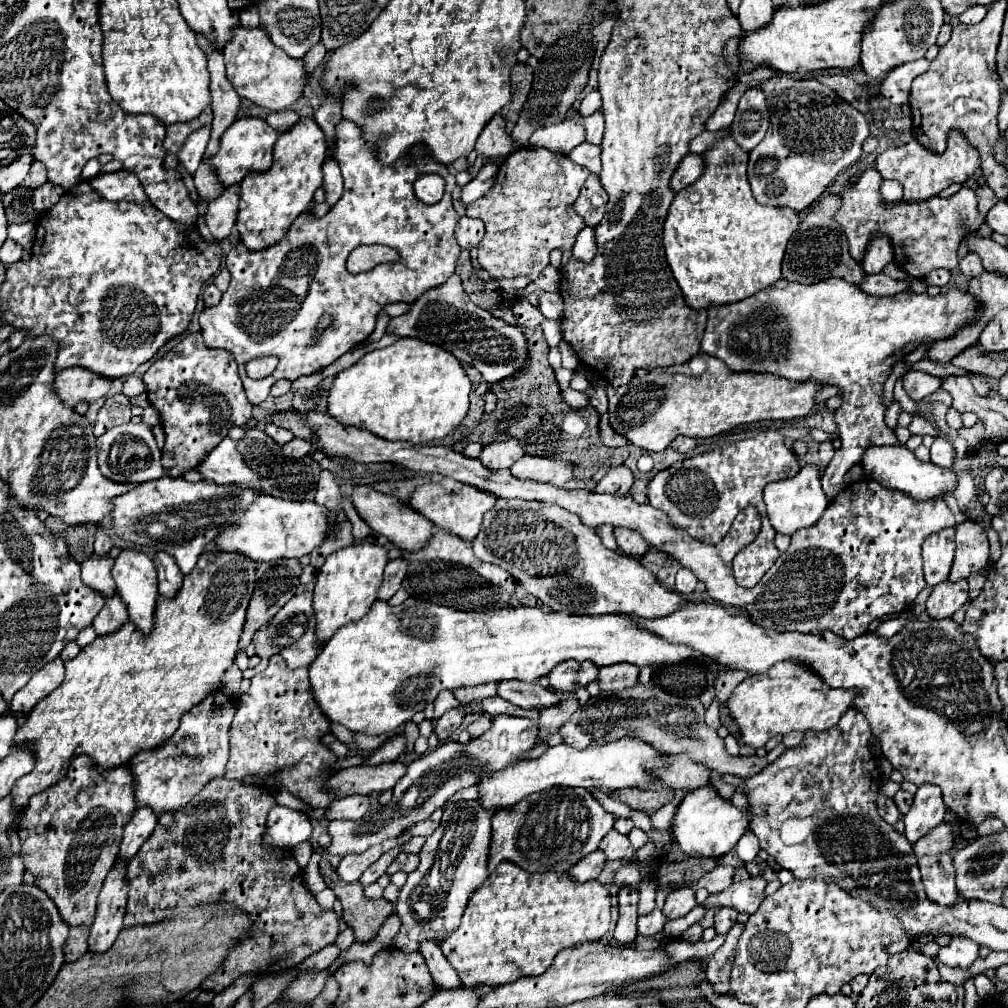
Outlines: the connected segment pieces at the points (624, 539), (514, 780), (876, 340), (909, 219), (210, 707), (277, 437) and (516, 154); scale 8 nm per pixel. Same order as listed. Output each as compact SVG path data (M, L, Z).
M615 527L615 537L617 537L617 543L619 543L619 549L625 553L625 555L631 555L631 557L643 557L647 551L649 551L649 543L639 535L635 533L633 529L623 529L623 527Z
M623 737L619 741L591 745L587 749L575 749L567 743L561 743L557 747L549 747L539 759L519 761L519 765L511 765L511 769L501 769L499 773L481 773L481 779L477 781L479 805L485 809L509 809L523 797L551 787L597 787L617 791L625 787L647 785L653 779L643 765L657 759L657 749L635 737Z
M779 279L771 287L757 291L755 295L743 301L711 307L707 329L701 341L701 351L721 359L731 371L771 373L797 383L815 381L819 385L833 385L839 389L843 403L835 411L835 423L839 427L841 449L835 451L835 457L831 459L821 477L825 495L833 499L845 487L843 481L845 473L853 465L861 463L863 453L869 447L901 445L895 437L895 431L889 429L883 421L883 415L887 411L883 403L883 385L895 365L891 363L891 359L907 355L921 345L929 345L939 339L949 339L963 325L977 321L977 317L979 317L979 301L975 301L975 297L971 297L967 291L959 287L949 289L949 293L945 295L939 293L937 297L929 297L927 293L917 295L913 291L903 291L891 297L879 297L879 295L867 295L857 285L851 285L847 281L825 279L815 285L801 285L801 283L789 283L787 279Z
M867 169L855 185L851 185L847 191L841 193L841 207L835 213L835 221L843 227L847 241L849 241L849 253L855 261L863 261L865 249L869 241L875 235L885 235L891 241L895 265L901 267L909 277L925 279L931 269L955 269L957 267L957 249L967 233L967 229L977 229L985 217L977 211L977 197L973 189L961 187L955 195L949 199L931 197L927 201L919 203L885 203L879 189L881 189L883 177L877 169Z
M215 691L183 715L177 733L161 749L137 753L129 763L135 781L137 807L149 807L157 817L167 811L175 813L183 809L183 805L187 805L207 781L223 777L229 757L229 727L233 715L235 707L231 699L221 691Z
M269 423L265 431L267 431L267 435L271 435L271 439L273 439L275 443L279 443L279 445L285 445L287 441L291 441L291 439L293 439L293 433L291 433L291 431L281 429L281 427L273 425L273 423Z
M523 147L513 151L505 163L499 165L493 187L477 201L467 205L467 217L481 219L485 223L485 237L477 245L481 267L495 279L511 277L531 277L537 279L541 271L549 265L549 253L553 249L571 251L579 229L585 227L585 221L573 211L573 203L579 197L579 191L589 177L589 171L581 165L575 165L567 155L553 153L543 147Z

